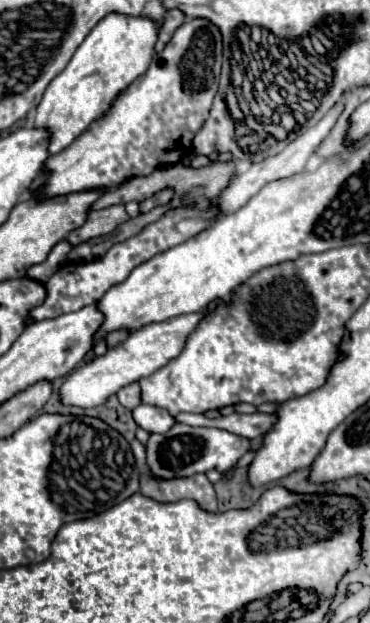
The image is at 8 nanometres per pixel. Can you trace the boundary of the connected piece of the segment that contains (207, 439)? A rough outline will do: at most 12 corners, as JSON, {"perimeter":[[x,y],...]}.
{"perimeter":[[175,423],[147,441],[147,469],[177,479],[225,473],[249,439]]}

